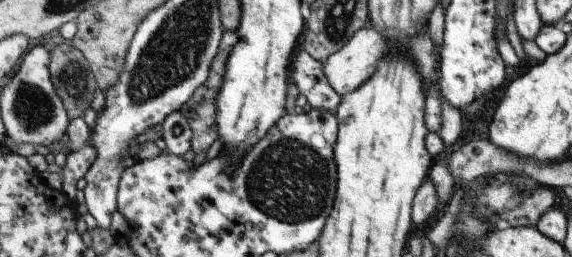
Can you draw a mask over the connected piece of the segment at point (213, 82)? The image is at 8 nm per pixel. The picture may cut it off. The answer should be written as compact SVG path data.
M231 30L223 32L217 58L213 58L213 66L209 68L209 78L205 86L197 86L184 106L179 106L179 112L184 116L191 130L190 150L197 155L205 152L211 142L217 138L215 126L215 96L223 82L225 60L231 54L233 44L237 42L237 34Z

